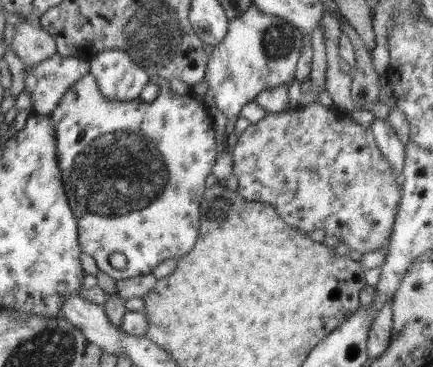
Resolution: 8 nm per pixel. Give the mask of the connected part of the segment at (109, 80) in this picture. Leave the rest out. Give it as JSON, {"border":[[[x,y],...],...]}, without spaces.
{"border":[[[116,49],[100,51],[91,59],[90,73],[97,81],[101,94],[109,100],[126,101],[139,97],[140,91],[151,81],[150,75],[146,74],[125,52]]]}

